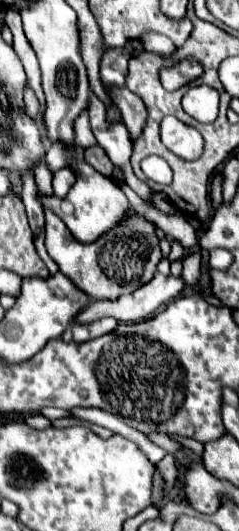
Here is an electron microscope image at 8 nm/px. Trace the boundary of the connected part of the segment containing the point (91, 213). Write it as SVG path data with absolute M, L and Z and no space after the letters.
M85 161L75 163L75 173L77 173L77 183L71 187L71 191L65 197L65 201L69 201L73 205L71 215L63 215L63 209L61 209L63 199L59 199L59 197L39 195L39 201L49 203L49 207L65 221L67 229L79 243L93 243L101 235L105 235L109 229L113 229L113 225L117 225L117 221L121 221L121 217L125 217L125 213L129 213L131 205L129 205L125 193L121 191L121 187L113 179L97 173L89 163L85 163Z

